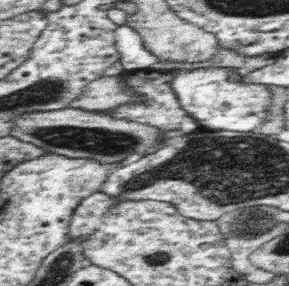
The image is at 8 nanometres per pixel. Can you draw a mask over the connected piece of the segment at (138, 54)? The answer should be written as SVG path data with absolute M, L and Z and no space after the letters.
M128 23L116 27L116 41L118 41L118 55L120 63L124 65L124 71L136 73L136 71L150 71L152 65L158 65L160 59L144 49L144 41L140 35L130 29Z

